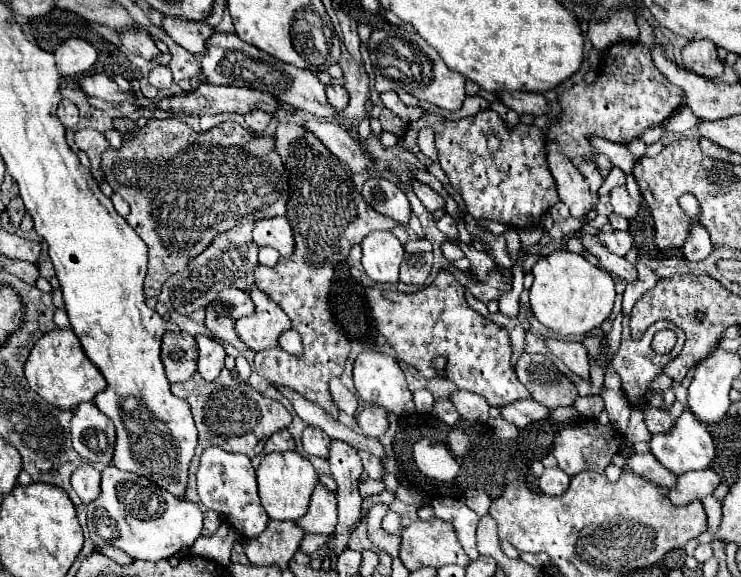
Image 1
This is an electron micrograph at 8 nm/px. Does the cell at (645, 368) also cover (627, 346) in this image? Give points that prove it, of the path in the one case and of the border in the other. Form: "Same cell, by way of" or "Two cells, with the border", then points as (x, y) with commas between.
Same cell, by way of (634, 357)

